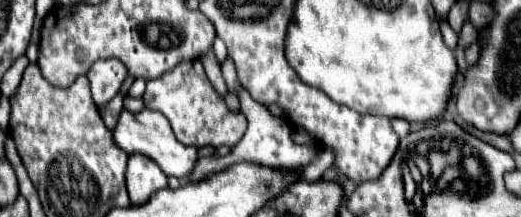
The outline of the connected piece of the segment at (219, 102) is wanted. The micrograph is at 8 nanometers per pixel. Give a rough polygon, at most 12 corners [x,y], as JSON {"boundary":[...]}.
{"boundary":[[200,60],[146,82],[176,138],[236,146],[246,132]]}

